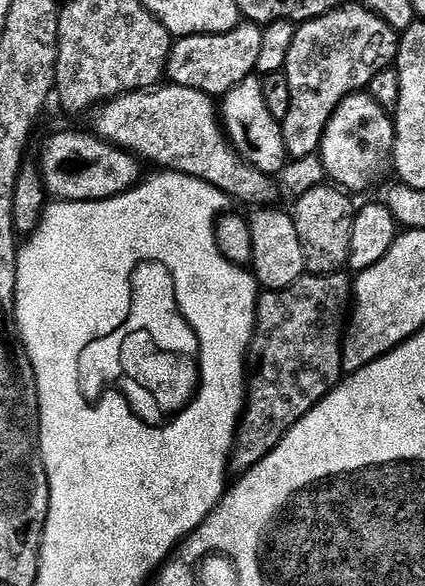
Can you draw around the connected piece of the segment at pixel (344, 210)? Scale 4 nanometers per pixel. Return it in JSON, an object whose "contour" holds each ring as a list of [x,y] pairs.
{"contour":[[[324,184],[294,199],[293,217],[297,224],[297,236],[301,236],[307,270],[312,275],[340,273],[351,261],[351,237],[357,206],[346,197],[350,198],[342,189]]]}

